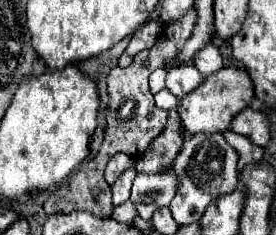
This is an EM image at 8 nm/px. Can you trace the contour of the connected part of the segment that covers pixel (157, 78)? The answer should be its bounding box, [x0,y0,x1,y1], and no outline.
[150,68,166,94]

